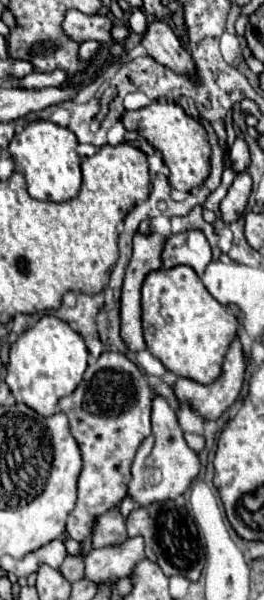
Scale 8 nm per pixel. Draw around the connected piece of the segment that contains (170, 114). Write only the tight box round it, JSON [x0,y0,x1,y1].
[121,101,211,191]

